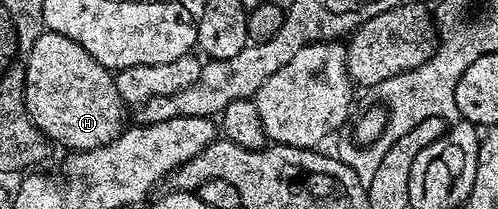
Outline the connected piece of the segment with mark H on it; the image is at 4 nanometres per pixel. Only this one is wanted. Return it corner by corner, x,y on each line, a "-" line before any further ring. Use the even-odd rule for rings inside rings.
45,31
37,43
33,43
33,51
29,51
27,56
27,80
23,82
23,94
27,114
35,126
47,136
48,142
56,146
64,145
67,151
105,147
105,143
113,143
113,139
123,134
125,106
117,91
112,70
97,63
97,59
93,59
93,55
89,55
81,43
73,43
73,39
65,39
65,35

